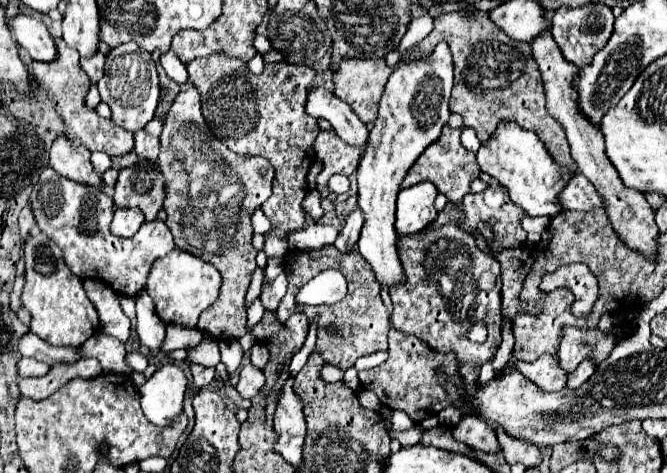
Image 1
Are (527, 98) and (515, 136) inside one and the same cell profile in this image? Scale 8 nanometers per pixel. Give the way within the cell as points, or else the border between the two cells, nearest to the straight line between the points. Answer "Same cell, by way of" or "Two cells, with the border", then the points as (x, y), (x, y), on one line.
Two cells, with the border (488, 141), (496, 131), (496, 128), (503, 121), (508, 121), (519, 124), (524, 130), (535, 132), (535, 135), (538, 135), (538, 138), (543, 142)

